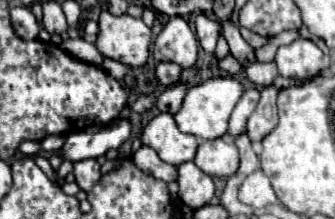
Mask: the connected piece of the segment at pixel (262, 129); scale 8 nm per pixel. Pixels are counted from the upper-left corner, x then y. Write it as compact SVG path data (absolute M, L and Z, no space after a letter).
M264 87L260 95L260 103L248 119L248 137L252 143L260 143L278 123L278 109L276 109L276 87Z

